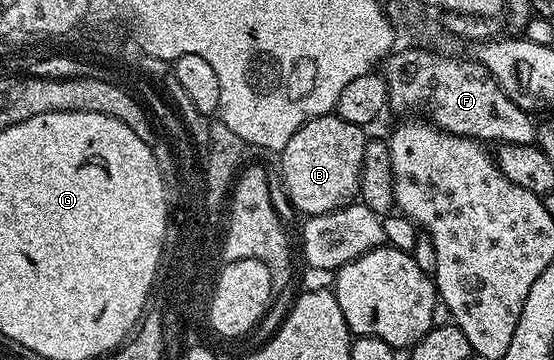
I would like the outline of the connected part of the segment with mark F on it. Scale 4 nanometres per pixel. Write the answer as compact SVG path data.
M414 45L408 48L408 51L392 50L381 63L381 74L387 82L390 110L411 111L424 103L431 107L430 122L442 131L465 135L468 139L478 139L488 144L495 143L494 145L525 145L536 142L536 120L531 120L534 118L507 96L505 89L497 85L489 69L474 61L462 63L447 55L437 55L432 49Z

